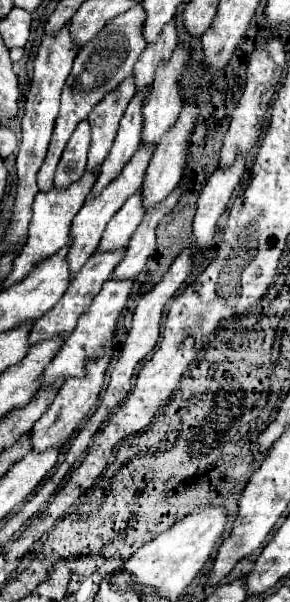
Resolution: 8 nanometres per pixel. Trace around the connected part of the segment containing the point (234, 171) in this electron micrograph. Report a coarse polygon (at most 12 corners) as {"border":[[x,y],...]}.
{"border":[[243,156],[209,176],[193,220],[197,248],[215,244],[217,220],[245,172]]}

